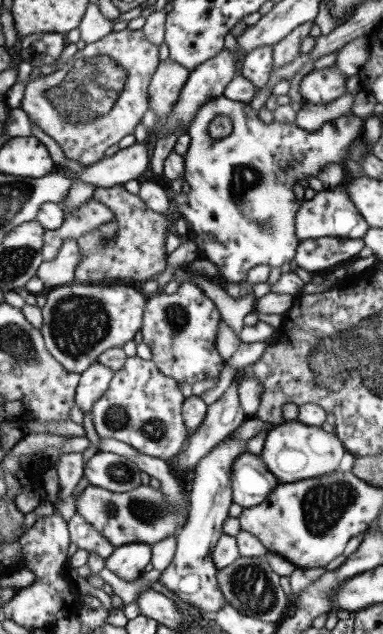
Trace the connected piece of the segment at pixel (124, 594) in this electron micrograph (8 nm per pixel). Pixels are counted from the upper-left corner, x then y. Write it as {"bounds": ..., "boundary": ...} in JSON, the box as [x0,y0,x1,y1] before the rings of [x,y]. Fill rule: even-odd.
{"bounds":[97,568,162,606],"boundary":[[[102,568],[97,575],[103,580],[103,583],[111,587],[113,594],[122,600],[122,606],[124,606],[133,601],[140,592],[147,590],[147,586],[152,582],[158,580],[160,573],[162,572],[151,569],[149,572],[142,572],[134,581],[122,581],[106,568]]]}

